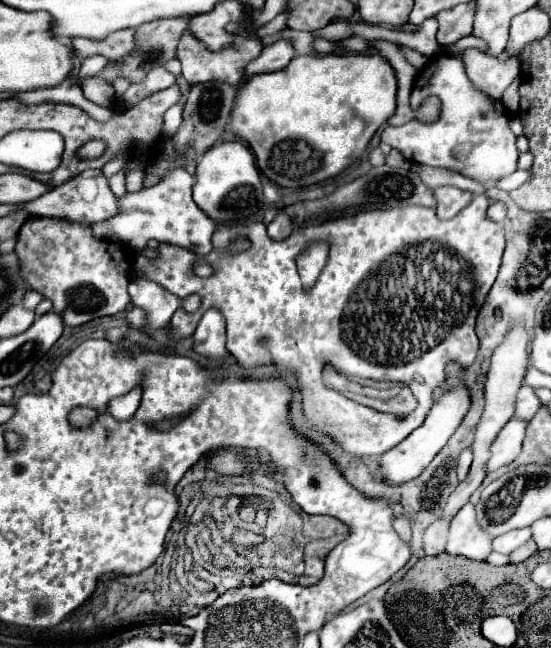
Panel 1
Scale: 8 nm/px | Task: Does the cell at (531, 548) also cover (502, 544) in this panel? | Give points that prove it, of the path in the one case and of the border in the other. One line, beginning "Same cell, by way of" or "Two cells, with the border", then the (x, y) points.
Two cells, with the border (509, 556), (516, 549), (524, 545), (528, 540), (532, 539)

